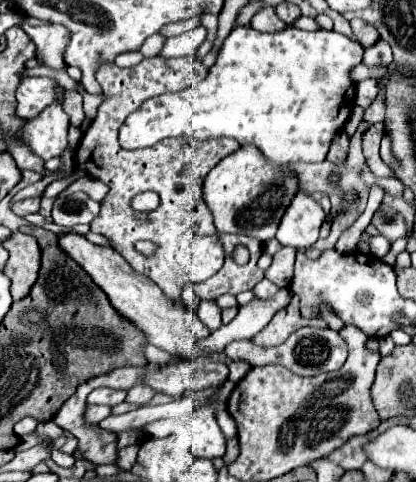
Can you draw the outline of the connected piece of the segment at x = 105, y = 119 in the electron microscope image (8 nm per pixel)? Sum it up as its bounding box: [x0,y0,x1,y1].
[76,53,240,299]

